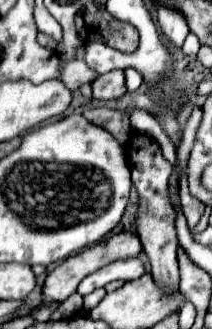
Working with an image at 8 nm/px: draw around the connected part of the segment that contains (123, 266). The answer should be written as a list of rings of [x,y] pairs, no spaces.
[[[139,257],[117,259],[117,261],[113,261],[113,263],[105,265],[105,267],[101,267],[101,269],[95,271],[93,275],[87,275],[87,277],[81,281],[77,293],[87,295],[87,293],[91,293],[93,289],[105,287],[105,285],[111,283],[111,281],[117,281],[117,279],[121,279],[121,281],[131,281],[131,279],[141,277],[143,273],[145,273],[145,265],[143,265],[143,261],[141,261]]]

